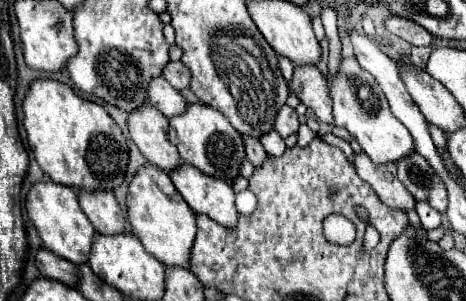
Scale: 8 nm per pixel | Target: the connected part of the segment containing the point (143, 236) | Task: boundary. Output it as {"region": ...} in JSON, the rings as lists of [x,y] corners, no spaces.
{"region":[[[142,166],[128,190],[128,220],[134,234],[144,248],[166,266],[182,266],[190,270],[190,252],[196,238],[196,214],[184,204],[184,198],[176,192],[170,176],[156,166]]]}

